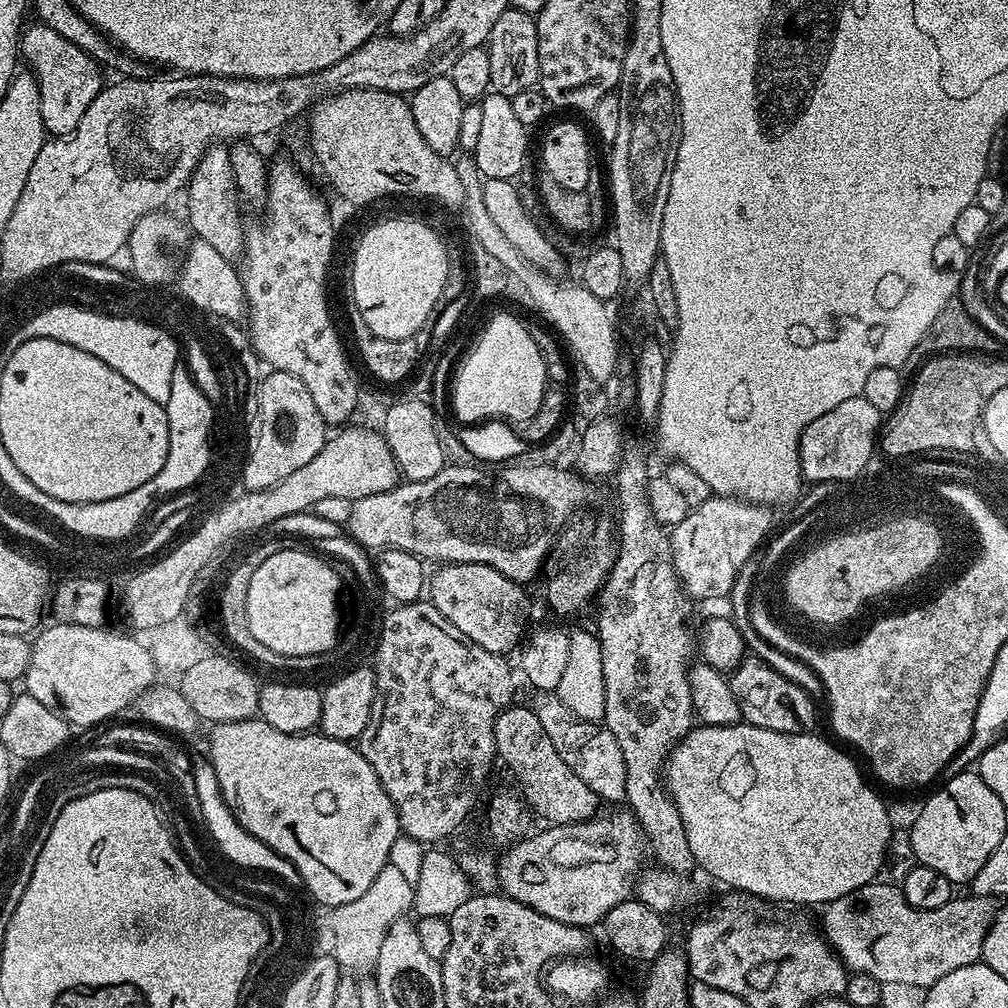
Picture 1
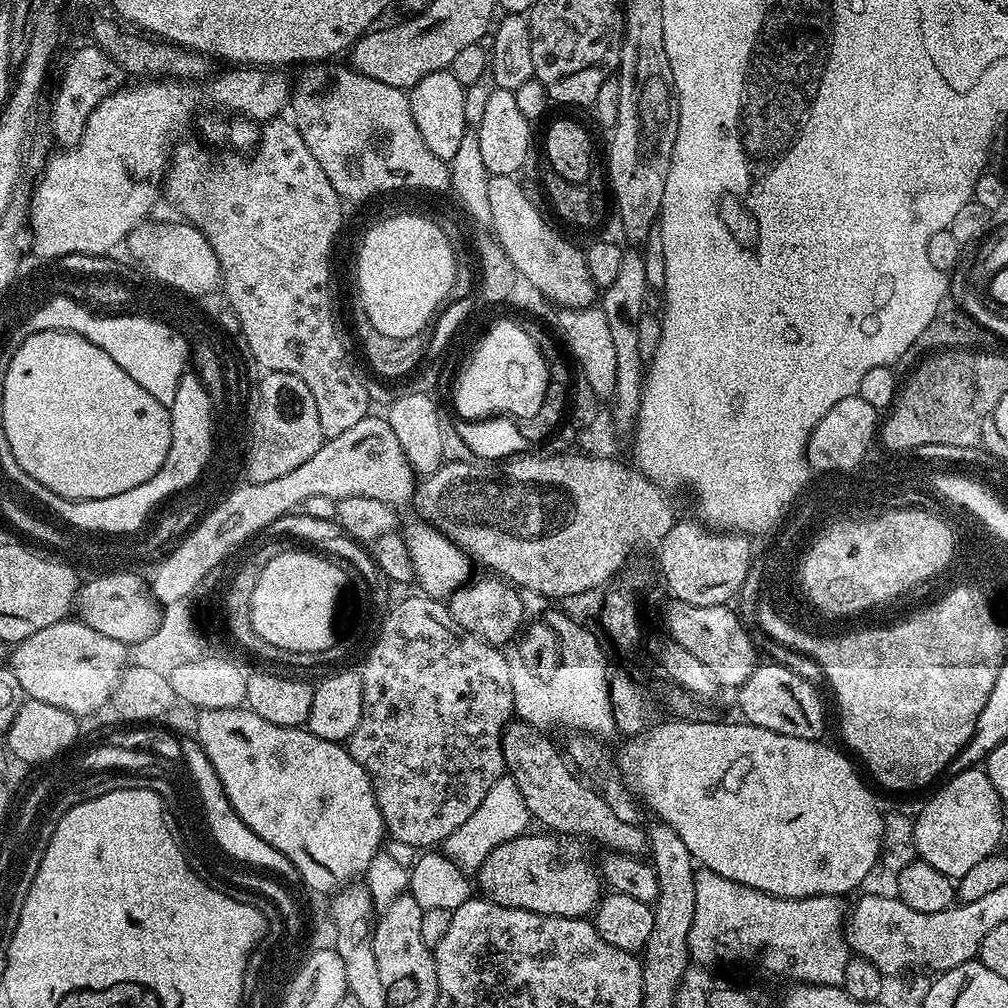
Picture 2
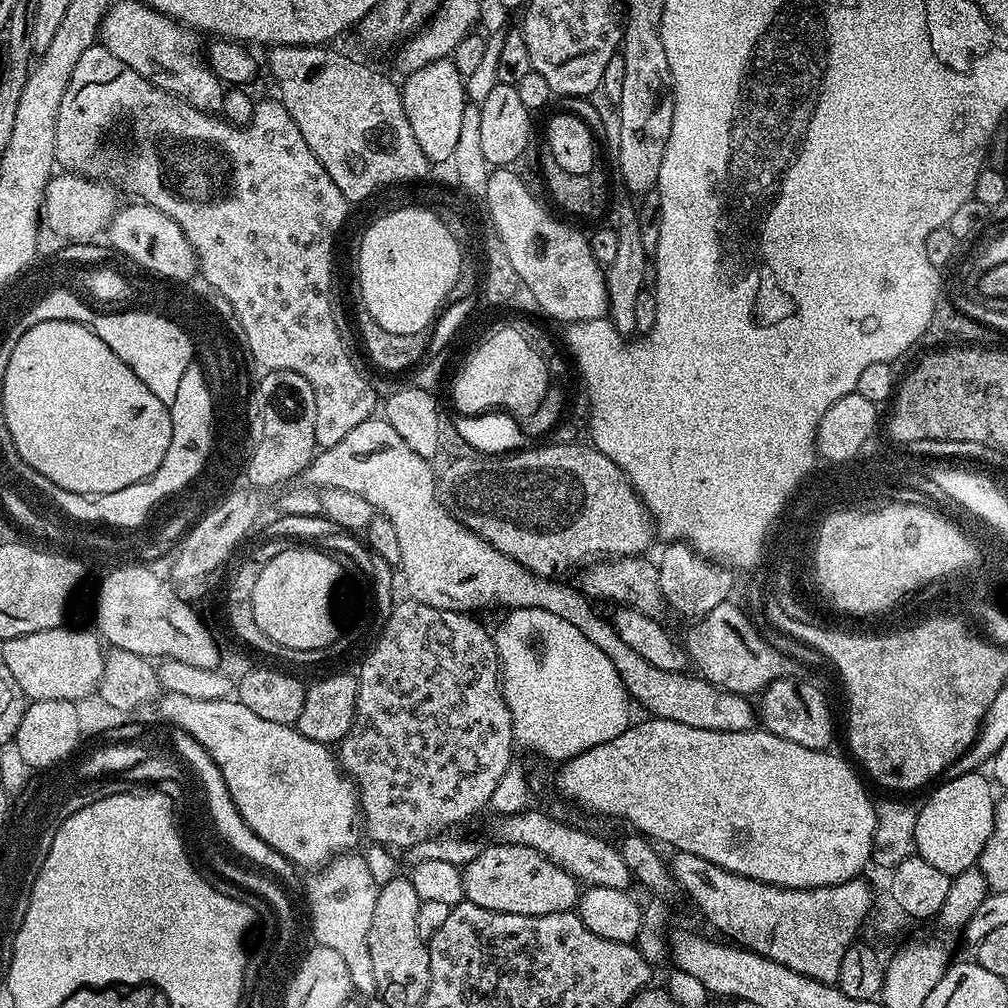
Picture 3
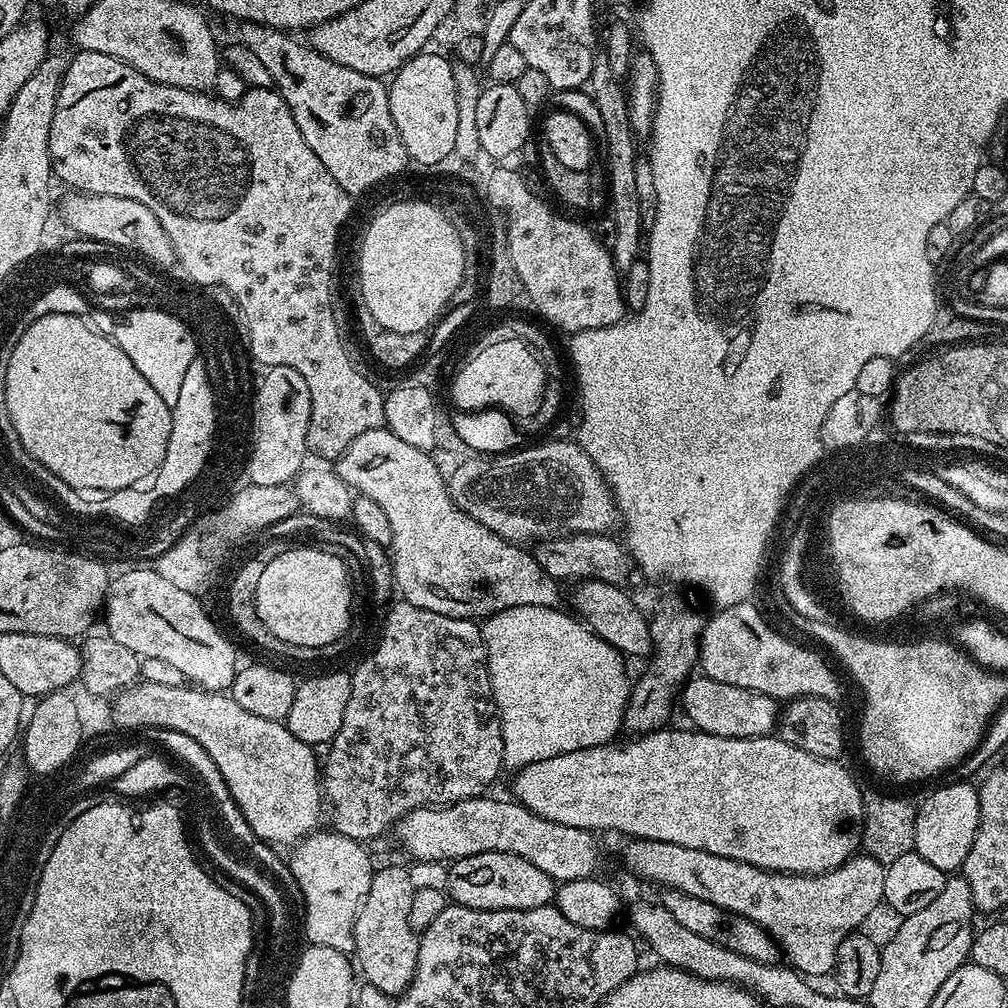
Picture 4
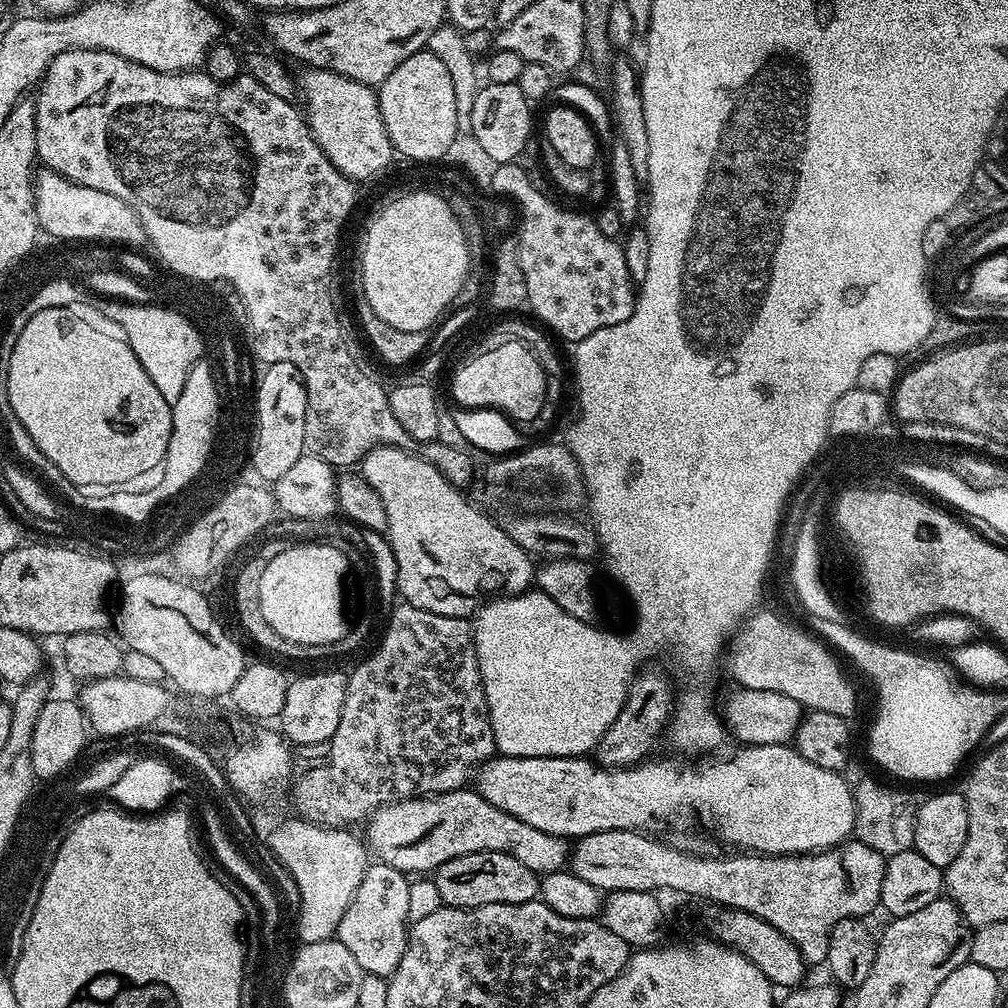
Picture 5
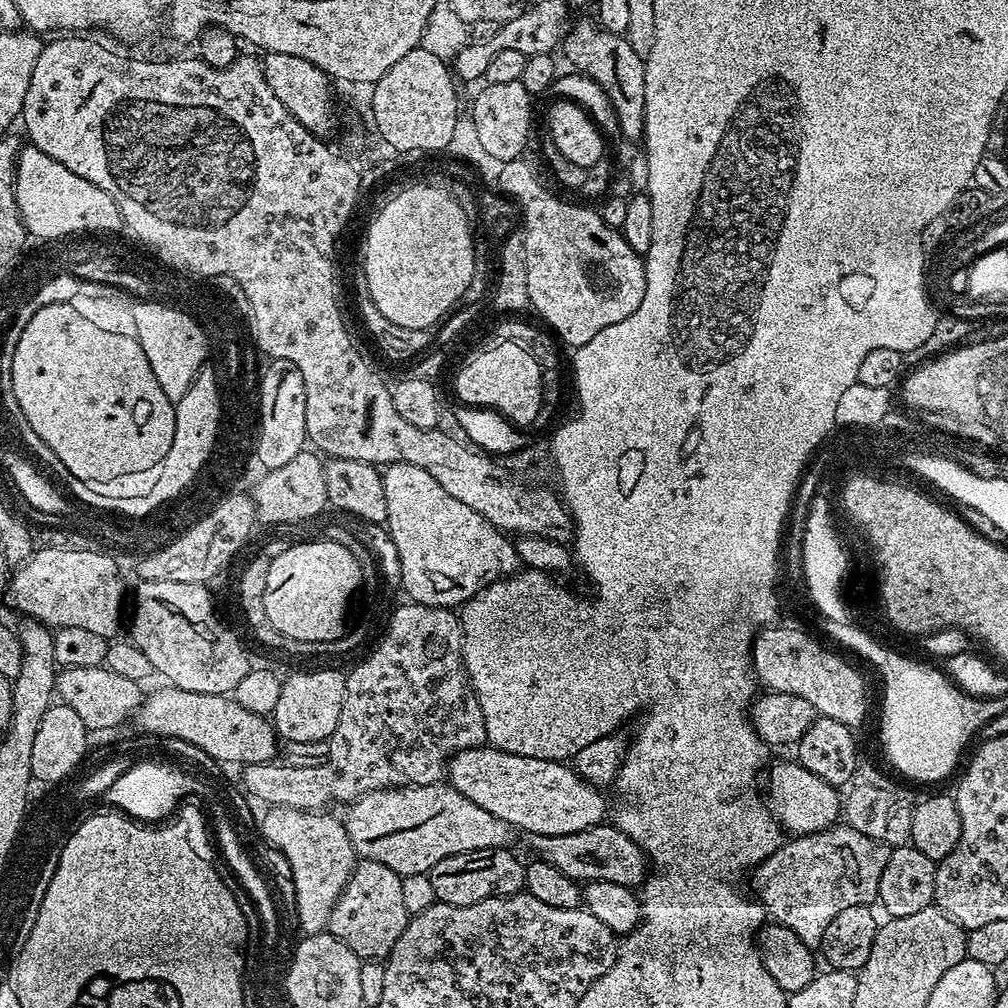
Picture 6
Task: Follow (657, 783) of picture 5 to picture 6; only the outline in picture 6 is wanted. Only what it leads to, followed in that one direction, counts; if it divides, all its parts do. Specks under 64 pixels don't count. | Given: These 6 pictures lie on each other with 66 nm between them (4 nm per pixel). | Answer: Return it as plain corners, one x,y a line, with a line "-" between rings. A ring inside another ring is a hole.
491,746
467,748
454,754
446,769
447,783
458,794
470,798
470,802
482,806
494,818
502,818
513,828
520,828
532,836
553,836
554,834
574,834
578,830
593,828
595,824
605,823
604,811
609,811
610,804
604,801
605,793
593,784
581,778
575,768
556,758
530,758
522,754
510,754
-
795,762
776,764
770,768
767,769
768,792
772,795
770,807
779,820
781,829
792,834
821,832
823,828
831,828
841,819
841,793
822,778
818,778
818,774
810,774
810,770

